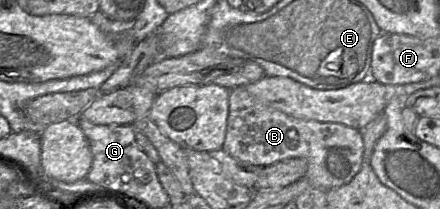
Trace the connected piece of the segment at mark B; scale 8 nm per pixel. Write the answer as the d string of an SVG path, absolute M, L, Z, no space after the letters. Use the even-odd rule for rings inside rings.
M238 86L230 89L227 131L222 150L243 162L263 167L290 158L304 158L307 171L302 179L306 179L311 188L330 190L347 184L359 172L363 162L364 142L358 129L339 123L295 118L264 104L252 96L245 86Z

